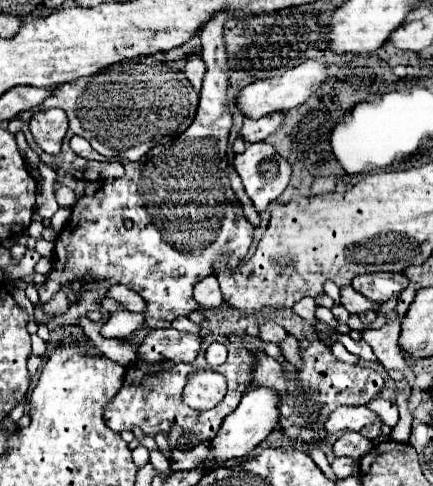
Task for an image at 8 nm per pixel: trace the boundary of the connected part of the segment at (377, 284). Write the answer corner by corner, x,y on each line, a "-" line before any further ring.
371,273
371,275
357,275
351,283
355,291
365,295
371,301
387,301
391,297
397,297
405,287
409,285
409,279
403,273

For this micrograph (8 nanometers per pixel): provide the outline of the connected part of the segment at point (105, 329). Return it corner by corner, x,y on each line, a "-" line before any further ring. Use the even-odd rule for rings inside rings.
110,297
103,298
103,308
111,313
109,320
102,326
100,334
105,338
126,338
144,324
143,313
135,313
118,305

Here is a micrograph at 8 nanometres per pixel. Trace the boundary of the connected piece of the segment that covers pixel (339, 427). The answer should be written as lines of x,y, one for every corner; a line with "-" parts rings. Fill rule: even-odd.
341,407
331,413
325,429
329,433
337,431
361,431
365,425
377,423
379,415
373,413
369,407

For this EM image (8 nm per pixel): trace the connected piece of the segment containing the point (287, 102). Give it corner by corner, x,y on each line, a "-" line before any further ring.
307,59
303,61
301,65
285,71
283,75
279,77
273,77
273,79
265,79
265,81
255,81
255,83
249,83
247,87
243,87
235,99
235,105
239,107
239,111
249,117
249,119
259,119
259,117
265,117
269,115
271,111
289,111
301,103
305,103
311,93
315,93
323,81
327,79
327,67
315,59

